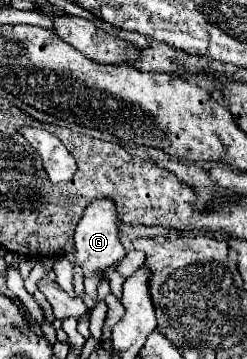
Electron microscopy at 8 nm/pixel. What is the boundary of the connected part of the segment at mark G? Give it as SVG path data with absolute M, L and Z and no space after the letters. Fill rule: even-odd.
M101 198L101 200L93 200L93 204L89 204L83 212L83 218L77 224L75 230L75 258L73 262L81 266L83 276L97 276L99 282L101 280L109 280L109 270L115 270L119 266L119 262L125 258L127 250L121 246L119 242L119 222L117 222L117 214L115 214L115 206L109 198Z

